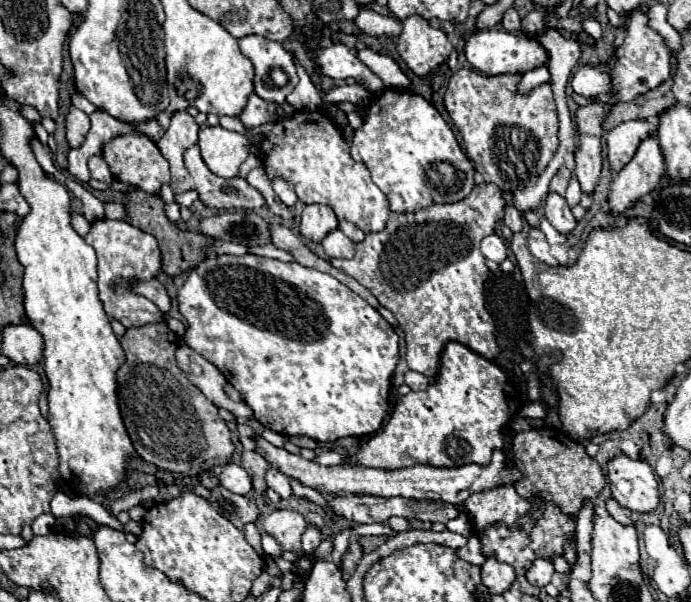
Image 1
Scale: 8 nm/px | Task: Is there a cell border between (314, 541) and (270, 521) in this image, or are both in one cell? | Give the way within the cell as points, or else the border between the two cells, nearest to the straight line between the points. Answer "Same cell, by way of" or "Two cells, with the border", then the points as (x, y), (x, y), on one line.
Two cells, with the border (302, 554), (301, 538), (309, 526)

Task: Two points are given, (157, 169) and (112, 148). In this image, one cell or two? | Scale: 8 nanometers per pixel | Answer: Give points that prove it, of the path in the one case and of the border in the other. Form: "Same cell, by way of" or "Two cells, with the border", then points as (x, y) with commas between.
Same cell, by way of (147, 159)

